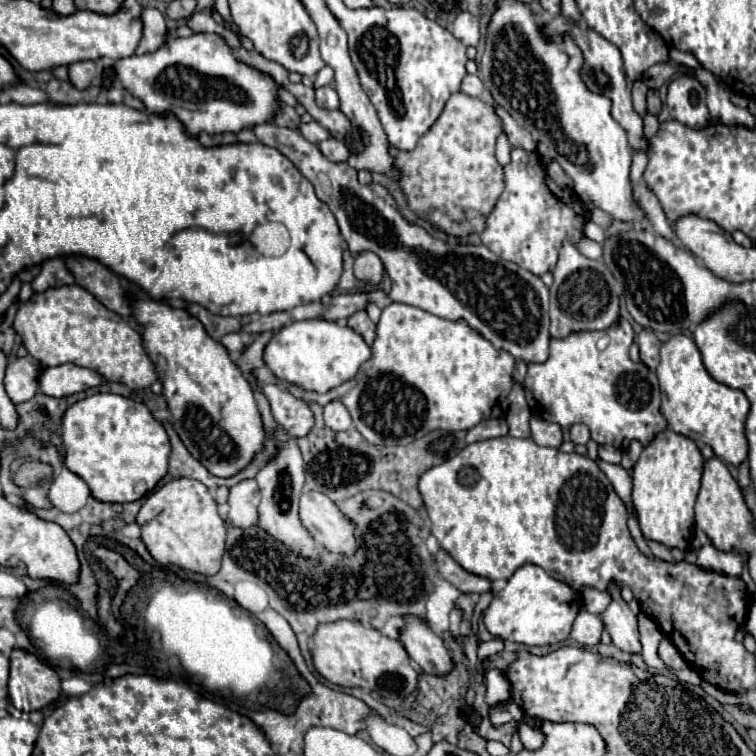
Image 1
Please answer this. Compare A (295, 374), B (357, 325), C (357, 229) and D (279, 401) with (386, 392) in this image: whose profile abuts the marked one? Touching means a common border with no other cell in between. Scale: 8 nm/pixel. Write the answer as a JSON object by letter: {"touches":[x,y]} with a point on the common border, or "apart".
{"A":{"touches":[335,386]},"B":{"touches":[375,335]},"C":{"touches":[457,320]},"D":{"touches":[297,396]}}

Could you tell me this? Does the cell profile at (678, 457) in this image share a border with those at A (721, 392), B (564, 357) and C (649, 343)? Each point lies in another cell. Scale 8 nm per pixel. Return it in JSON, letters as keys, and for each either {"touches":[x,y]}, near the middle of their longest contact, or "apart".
{"A":{"touches":[682,434]},"B":{"touches":[655,436]},"C":"apart"}

